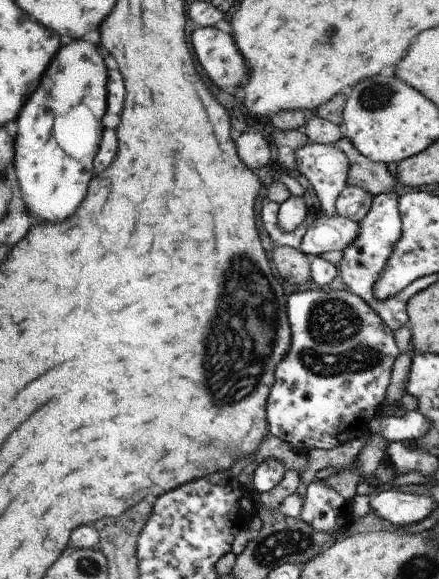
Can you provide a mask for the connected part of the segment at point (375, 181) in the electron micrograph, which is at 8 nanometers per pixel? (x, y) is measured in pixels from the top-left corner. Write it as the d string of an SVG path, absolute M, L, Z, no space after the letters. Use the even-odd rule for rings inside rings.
M346 138L335 145L349 159L349 186L361 187L373 197L395 191L397 177L391 175L385 163L364 157Z

